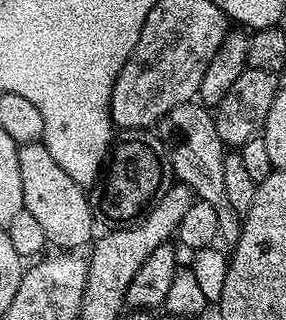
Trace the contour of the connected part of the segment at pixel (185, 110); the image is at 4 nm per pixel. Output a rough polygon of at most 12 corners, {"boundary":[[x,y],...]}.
{"boundary":[[198,102],[169,112],[181,141],[174,178],[217,218],[233,209],[224,186],[225,144]]}

